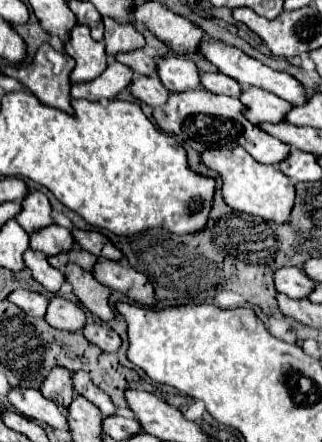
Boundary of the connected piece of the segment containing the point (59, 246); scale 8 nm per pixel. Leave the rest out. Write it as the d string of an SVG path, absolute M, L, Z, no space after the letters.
M51 224L35 234L29 236L31 250L43 252L47 256L57 256L63 252L69 252L73 248L73 234L57 224Z

